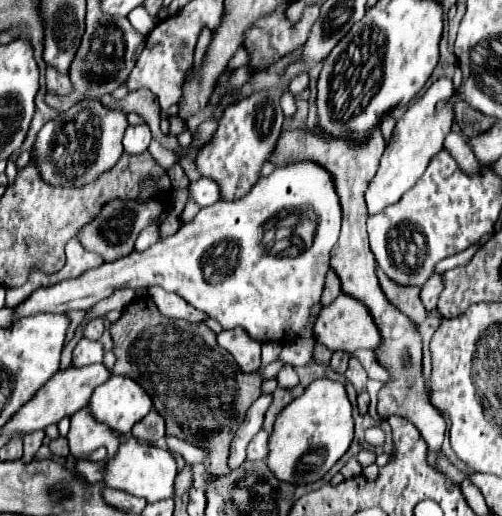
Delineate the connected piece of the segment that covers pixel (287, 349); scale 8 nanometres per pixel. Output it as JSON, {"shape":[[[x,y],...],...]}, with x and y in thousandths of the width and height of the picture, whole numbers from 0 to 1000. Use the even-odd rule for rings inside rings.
{"shape":[[[580,657],[580,661],[564,665],[556,696],[584,711],[612,707],[624,692],[624,672],[627,672],[627,665],[620,657]]]}

